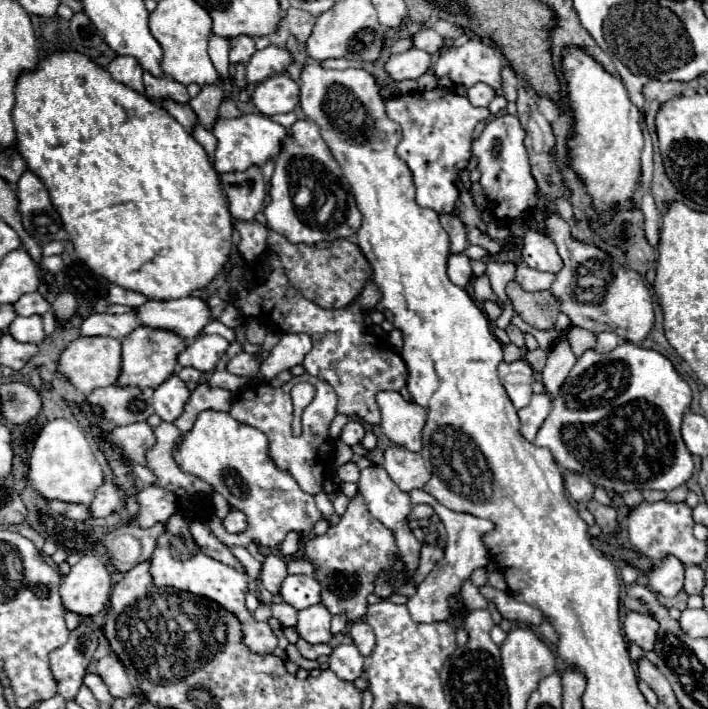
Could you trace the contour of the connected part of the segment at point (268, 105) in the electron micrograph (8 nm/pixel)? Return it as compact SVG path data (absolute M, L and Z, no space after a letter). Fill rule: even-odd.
M273 75L257 85L251 101L263 115L269 117L289 113L299 103L299 85L287 75Z

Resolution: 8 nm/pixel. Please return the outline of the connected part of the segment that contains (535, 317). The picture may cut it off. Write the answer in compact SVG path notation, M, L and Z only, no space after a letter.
M519 283L507 285L507 295L515 305L515 313L535 329L553 329L557 321L557 299L551 291L525 291Z

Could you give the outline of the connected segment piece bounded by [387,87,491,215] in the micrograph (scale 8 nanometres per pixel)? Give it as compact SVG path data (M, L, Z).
M437 87L433 91L415 91L387 101L387 115L395 119L403 129L401 159L413 171L417 185L417 203L429 207L439 215L453 213L459 199L457 173L467 167L471 159L473 131L479 121L485 121L491 113L487 107L475 107L463 95Z

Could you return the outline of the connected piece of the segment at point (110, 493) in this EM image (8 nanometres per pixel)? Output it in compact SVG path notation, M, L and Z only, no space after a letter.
M105 481L99 491L95 493L95 499L91 503L91 513L93 517L107 517L113 511L117 511L117 507L121 505L121 495L117 491L117 487L109 481Z

